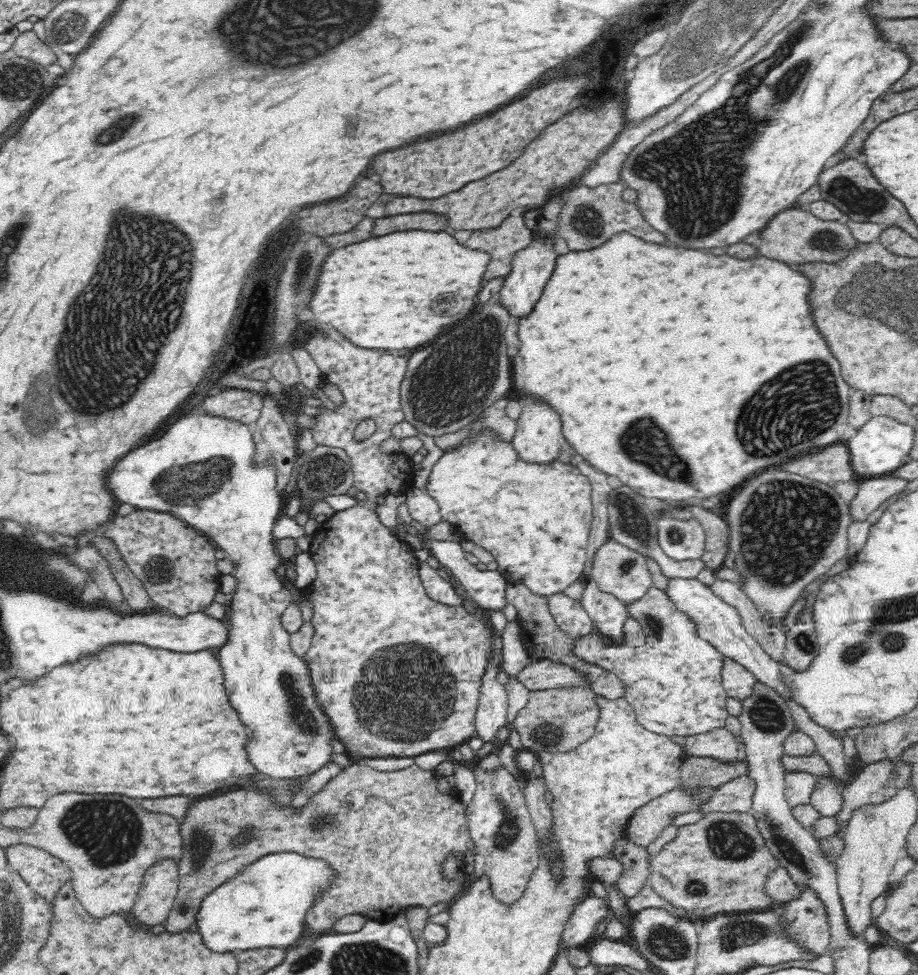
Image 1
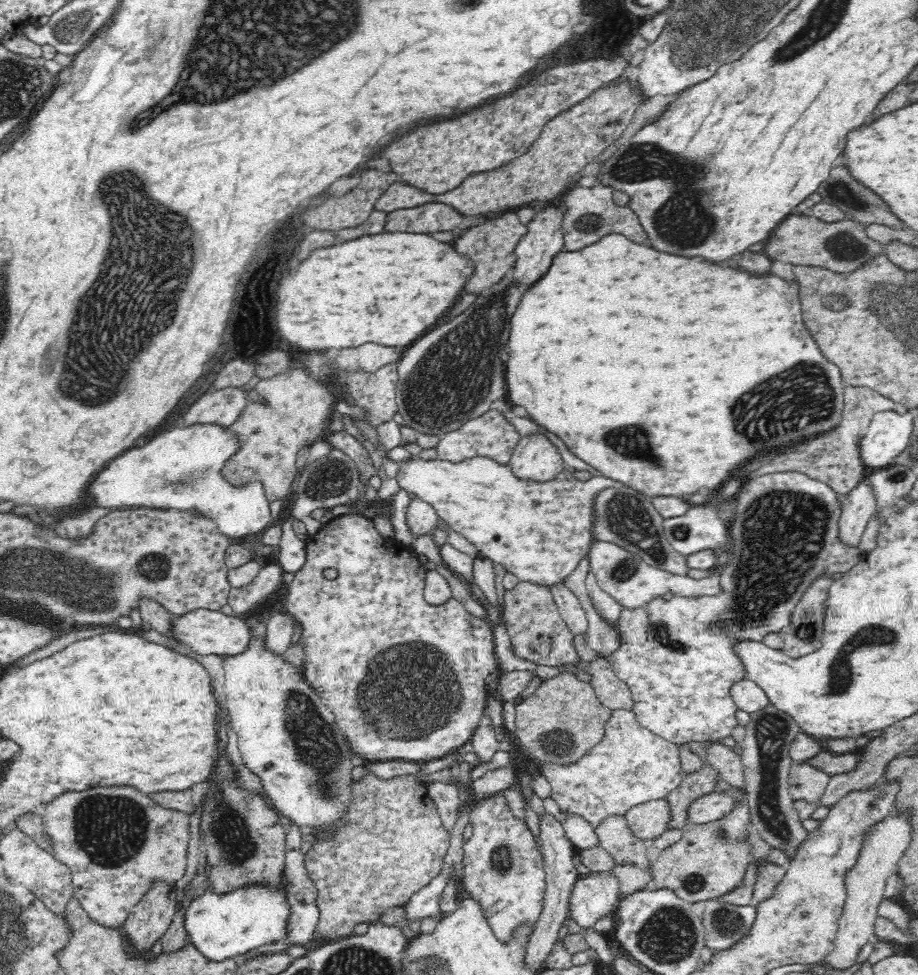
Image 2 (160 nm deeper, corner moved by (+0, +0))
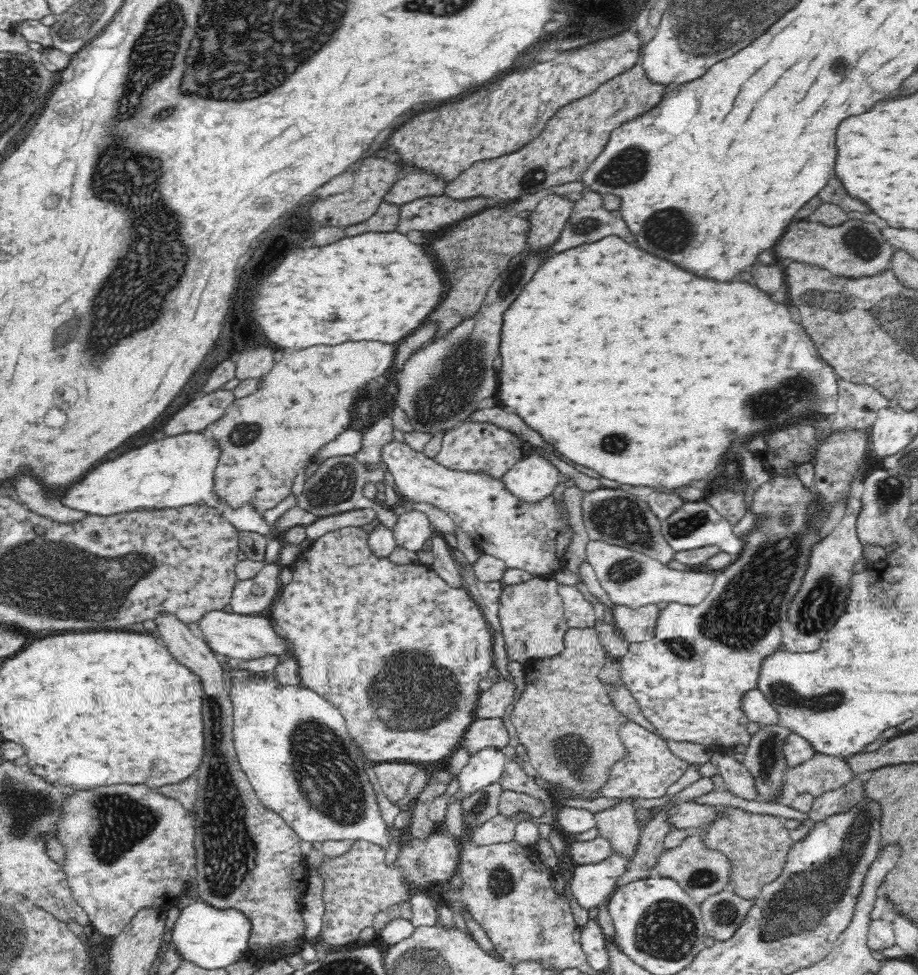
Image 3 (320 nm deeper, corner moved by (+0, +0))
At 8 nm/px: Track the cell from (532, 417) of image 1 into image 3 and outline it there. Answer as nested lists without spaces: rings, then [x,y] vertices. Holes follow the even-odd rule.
[[[533,449],[530,456],[519,458],[502,478],[512,493],[530,502],[539,501],[563,480],[552,460]]]

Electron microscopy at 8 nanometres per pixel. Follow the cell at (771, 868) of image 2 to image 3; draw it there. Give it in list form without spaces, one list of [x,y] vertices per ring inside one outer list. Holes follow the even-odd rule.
[[[730,807],[730,808],[723,808],[723,809],[720,808],[720,809],[721,809],[721,811],[718,812],[718,820],[714,820],[714,822],[712,822],[708,826],[704,826],[704,827],[707,828],[707,834],[706,834],[706,836],[704,836],[704,844],[706,844],[706,848],[714,848],[714,849],[719,850],[720,852],[728,855],[728,860],[730,860],[732,865],[733,865],[733,874],[732,874],[732,876],[730,876],[729,884],[733,885],[734,893],[736,893],[738,896],[740,896],[742,898],[745,898],[745,899],[748,899],[748,900],[754,899],[754,904],[755,904],[755,899],[760,896],[760,893],[762,892],[762,889],[766,885],[770,884],[770,882],[774,882],[776,879],[778,879],[782,875],[782,872],[784,871],[784,868],[785,868],[785,862],[786,862],[786,859],[787,859],[787,852],[790,850],[790,847],[792,846],[792,844],[794,844],[794,841],[790,838],[790,835],[788,833],[789,830],[785,827],[784,820],[781,819],[780,817],[778,817],[778,816],[768,815],[768,814],[759,814],[759,813],[750,813],[750,812],[746,812],[744,810],[741,810],[740,808],[732,808],[732,807]]]

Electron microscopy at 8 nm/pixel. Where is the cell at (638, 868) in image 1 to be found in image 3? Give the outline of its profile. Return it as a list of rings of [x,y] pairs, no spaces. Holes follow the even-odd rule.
[[[628,799],[598,813],[594,813],[596,821],[596,834],[598,838],[603,838],[610,843],[611,852],[625,858],[628,863],[638,854],[638,844],[640,844],[641,830],[635,823],[636,799]]]

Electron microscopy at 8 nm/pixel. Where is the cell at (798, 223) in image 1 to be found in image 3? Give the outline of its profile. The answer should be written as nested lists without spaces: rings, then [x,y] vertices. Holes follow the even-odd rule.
[[[850,219],[838,226],[826,226],[820,222],[794,222],[774,246],[774,252],[780,258],[815,265],[832,275],[846,278],[876,275],[890,269],[894,251],[895,248],[881,237],[876,224]]]

